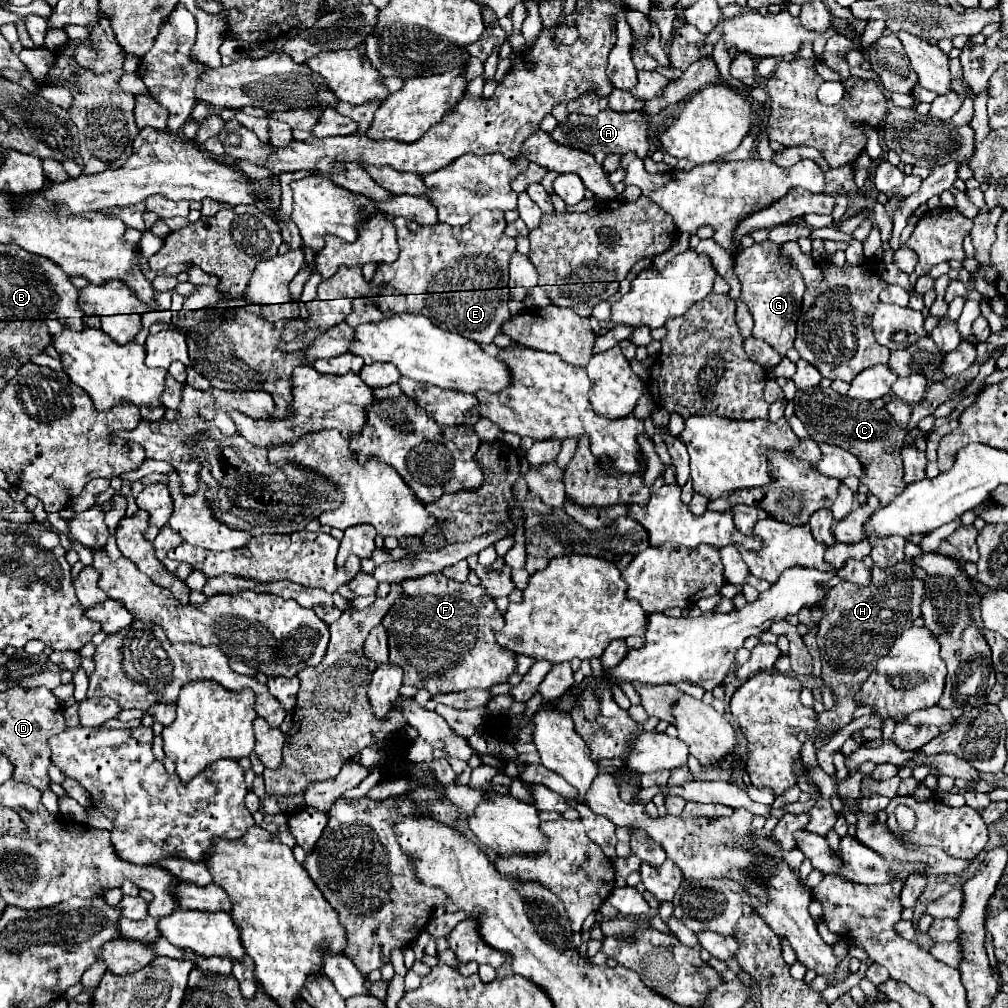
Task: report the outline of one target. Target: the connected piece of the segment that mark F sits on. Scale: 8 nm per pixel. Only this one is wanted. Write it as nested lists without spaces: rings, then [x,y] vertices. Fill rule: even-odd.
[[[438,572],[418,580],[406,580],[400,588],[400,596],[394,600],[380,624],[388,632],[390,664],[402,668],[404,684],[426,688],[432,696],[436,696],[468,688],[488,690],[494,684],[506,682],[506,678],[516,672],[516,654],[502,650],[502,646],[494,642],[494,634],[502,630],[502,614],[482,586],[472,586],[470,582],[454,582]]]

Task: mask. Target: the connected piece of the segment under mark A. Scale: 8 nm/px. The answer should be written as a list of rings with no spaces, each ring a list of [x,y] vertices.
[[[606,108],[598,112],[596,116],[584,116],[584,114],[568,114],[566,122],[556,124],[556,128],[550,132],[550,138],[558,144],[586,150],[598,158],[598,162],[604,162],[608,154],[628,154],[634,152],[640,160],[646,158],[650,148],[648,138],[648,122],[642,112],[616,112],[612,108]]]

